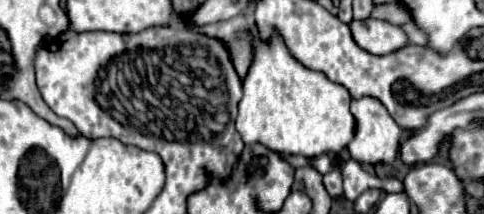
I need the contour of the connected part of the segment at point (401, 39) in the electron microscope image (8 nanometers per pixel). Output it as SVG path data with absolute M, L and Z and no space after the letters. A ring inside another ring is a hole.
M353 19L349 29L355 43L373 55L387 55L409 43L407 35L397 25L391 25L383 19Z

